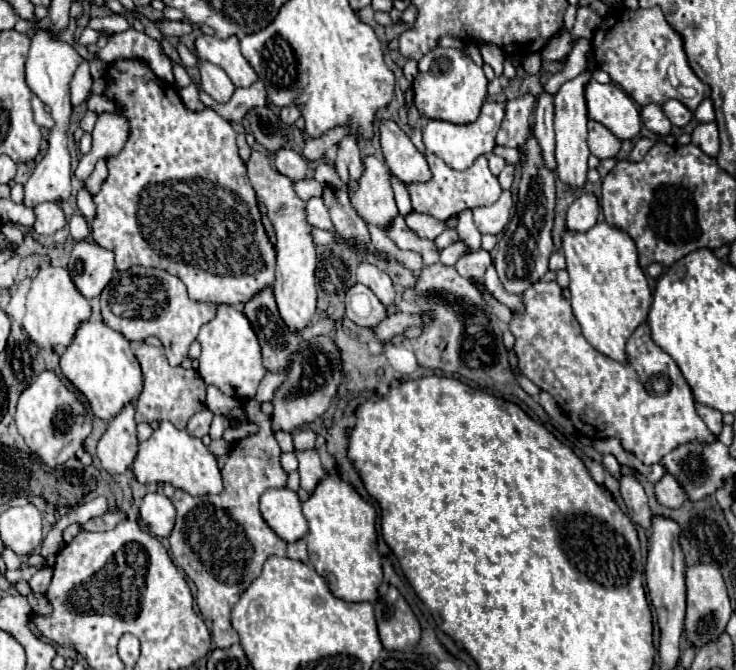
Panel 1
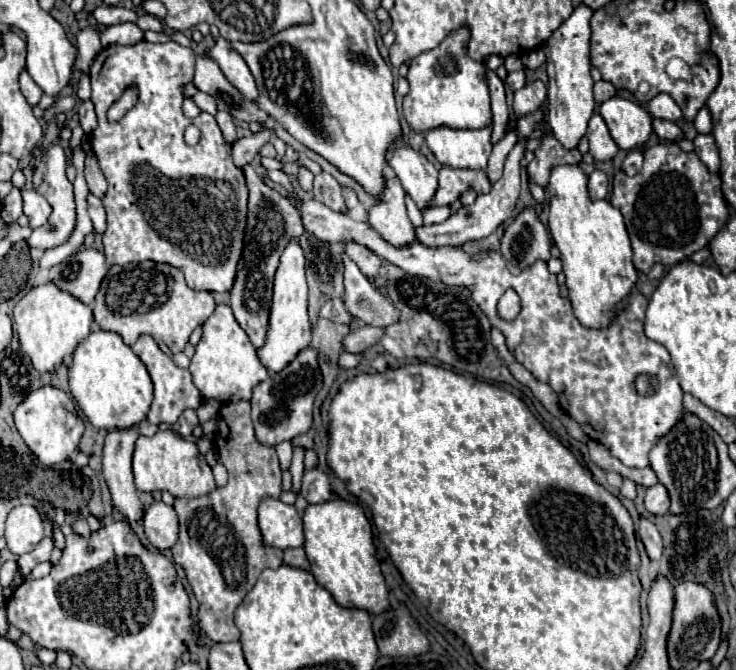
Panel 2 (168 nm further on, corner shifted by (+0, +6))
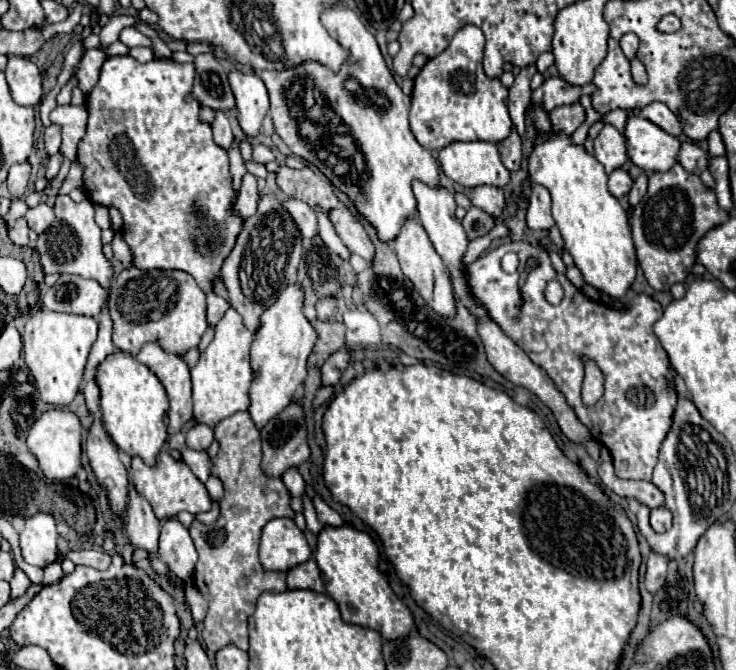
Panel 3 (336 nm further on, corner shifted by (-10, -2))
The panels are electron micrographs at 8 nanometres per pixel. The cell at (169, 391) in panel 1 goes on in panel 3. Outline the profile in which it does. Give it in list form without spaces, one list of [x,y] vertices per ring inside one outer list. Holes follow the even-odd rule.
[[[144,344],[138,362],[148,366],[168,392],[168,434],[176,434],[188,420],[192,420],[192,382],[186,362],[170,352],[164,352],[158,344]]]

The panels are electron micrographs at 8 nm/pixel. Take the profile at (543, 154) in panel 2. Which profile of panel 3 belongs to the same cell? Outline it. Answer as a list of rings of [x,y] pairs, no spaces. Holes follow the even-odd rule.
[[[534,184],[530,204],[528,204],[528,214],[526,214],[526,222],[530,230],[550,230],[554,226],[550,202],[552,200],[550,200],[548,190],[544,186]]]

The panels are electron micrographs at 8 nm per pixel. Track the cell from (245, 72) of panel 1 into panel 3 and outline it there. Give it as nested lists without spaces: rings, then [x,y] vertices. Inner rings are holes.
[[[230,72],[230,86],[236,98],[238,124],[248,138],[258,136],[262,118],[268,110],[268,92],[254,72]]]

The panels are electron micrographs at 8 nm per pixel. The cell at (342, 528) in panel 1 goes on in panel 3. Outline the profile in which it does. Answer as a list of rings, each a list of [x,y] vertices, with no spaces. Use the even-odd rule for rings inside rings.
[[[346,524],[340,528],[324,526],[318,534],[314,560],[322,572],[326,594],[338,604],[346,624],[376,630],[386,640],[398,640],[416,630],[412,612],[400,602],[384,576],[378,572],[378,546],[366,532]]]

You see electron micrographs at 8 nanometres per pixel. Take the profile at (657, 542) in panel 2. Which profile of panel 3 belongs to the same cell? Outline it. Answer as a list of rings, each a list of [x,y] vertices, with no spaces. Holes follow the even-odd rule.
[[[650,552],[648,562],[646,562],[646,576],[644,576],[644,586],[650,594],[654,594],[656,590],[664,586],[666,570],[668,570],[668,562],[662,556]]]

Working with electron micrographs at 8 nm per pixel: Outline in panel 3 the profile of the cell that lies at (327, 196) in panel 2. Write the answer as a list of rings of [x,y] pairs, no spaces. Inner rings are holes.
[[[280,166],[276,170],[276,184],[284,194],[288,194],[290,198],[298,198],[312,208],[322,206],[328,210],[338,206],[338,198],[332,192],[330,180],[314,168],[292,170],[288,166]]]

